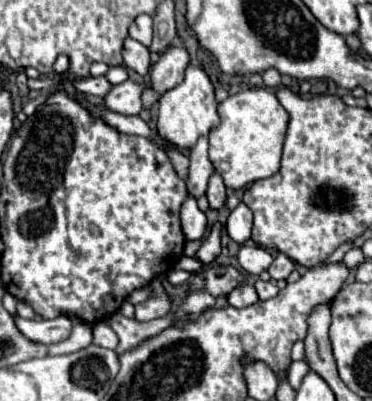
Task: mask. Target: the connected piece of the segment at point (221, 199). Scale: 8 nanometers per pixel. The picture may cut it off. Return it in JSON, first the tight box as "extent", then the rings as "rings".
{"extent":[206,174,226,210],"rings":[[[212,174],[212,178],[208,180],[206,198],[208,198],[208,204],[212,210],[220,210],[226,204],[226,186],[224,186],[220,174]]]}

